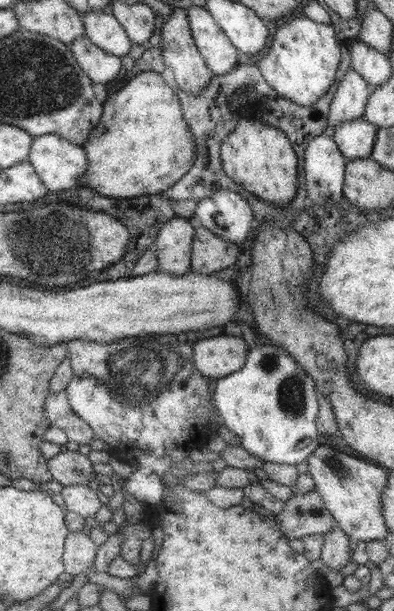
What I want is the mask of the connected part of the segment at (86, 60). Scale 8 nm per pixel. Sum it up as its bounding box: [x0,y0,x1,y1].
[71,35,122,83]

